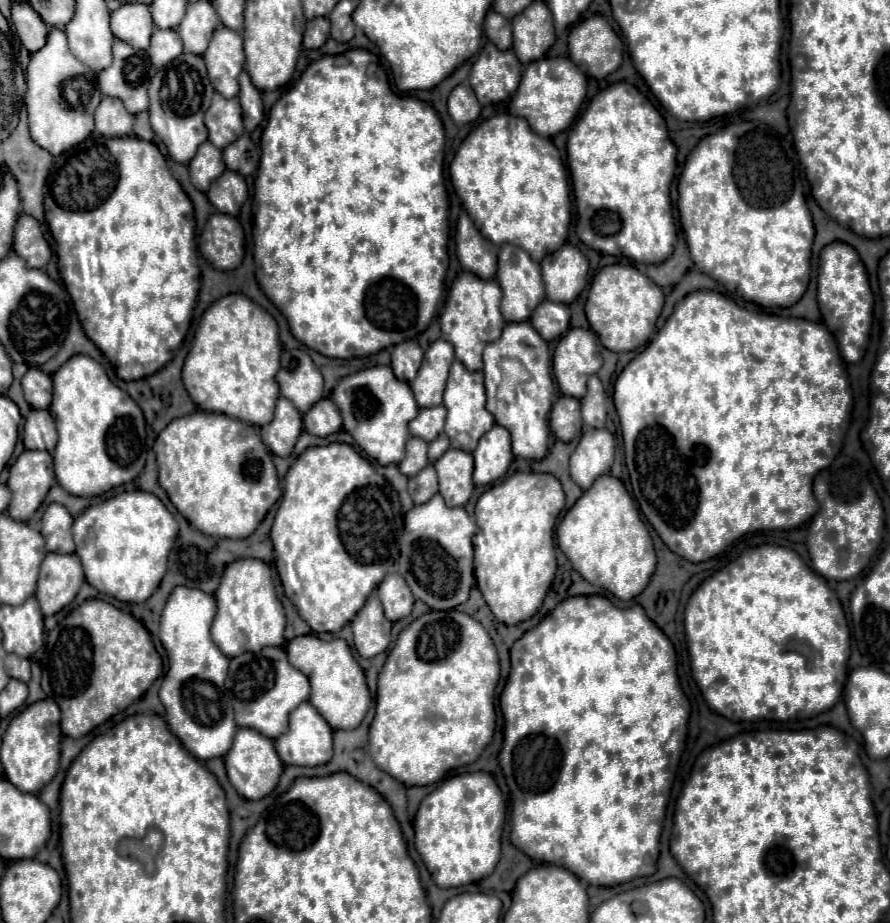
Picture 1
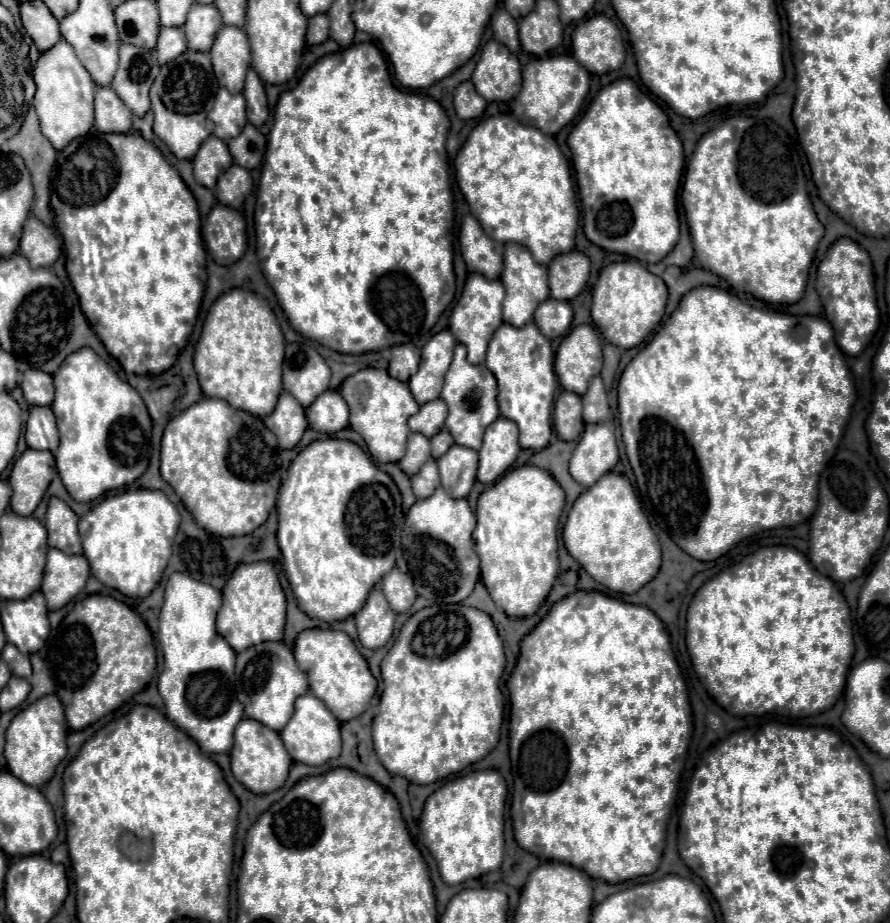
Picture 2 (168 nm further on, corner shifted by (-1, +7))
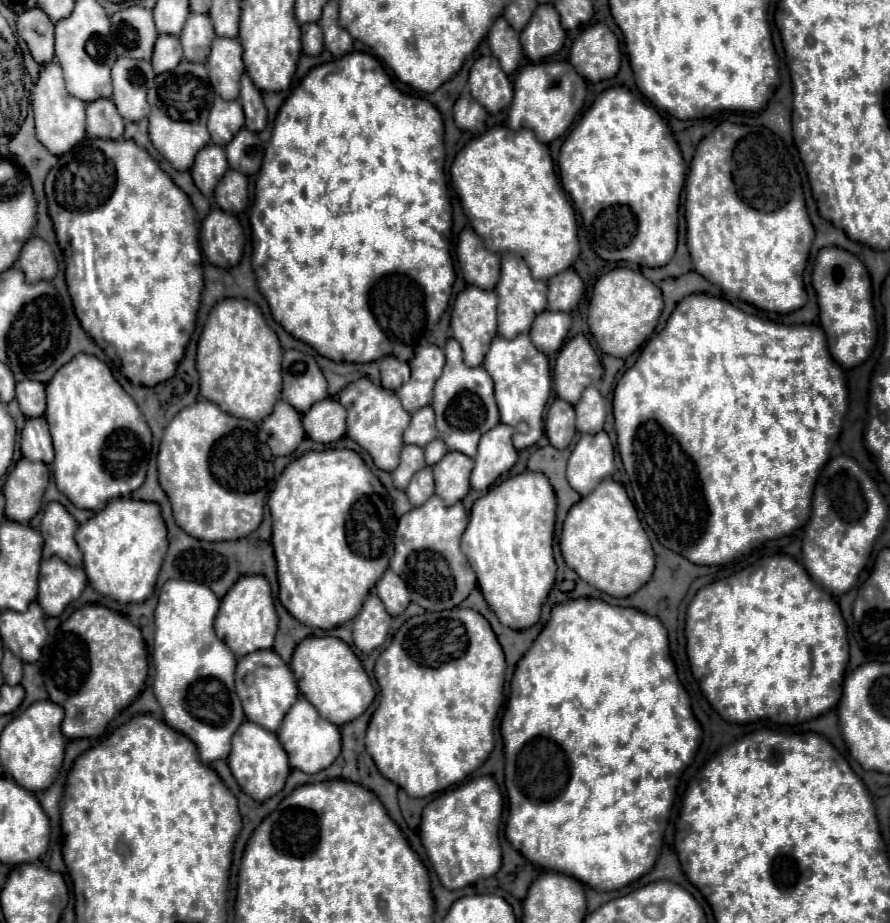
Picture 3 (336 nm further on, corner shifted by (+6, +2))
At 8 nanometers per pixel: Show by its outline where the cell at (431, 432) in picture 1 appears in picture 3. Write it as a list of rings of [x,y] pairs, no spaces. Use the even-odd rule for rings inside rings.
[[[425,406],[417,412],[411,414],[411,424],[403,434],[405,444],[417,444],[425,446],[433,438],[437,438],[437,428],[435,428],[435,414],[431,406]]]

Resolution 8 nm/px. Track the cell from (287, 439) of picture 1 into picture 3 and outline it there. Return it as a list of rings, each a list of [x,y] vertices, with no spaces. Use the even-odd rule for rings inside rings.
[[[279,400],[273,408],[273,412],[263,420],[261,430],[269,436],[269,448],[273,450],[273,456],[287,456],[291,454],[299,442],[305,438],[303,426],[301,426],[301,414],[293,410],[285,400]]]

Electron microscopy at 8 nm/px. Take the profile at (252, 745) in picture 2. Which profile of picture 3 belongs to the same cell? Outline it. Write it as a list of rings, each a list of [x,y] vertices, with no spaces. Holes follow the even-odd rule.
[[[245,720],[237,728],[237,734],[233,734],[231,754],[227,760],[229,760],[229,768],[231,768],[237,784],[243,788],[245,794],[249,794],[257,802],[263,802],[263,800],[275,796],[279,790],[283,790],[285,780],[291,772],[287,754],[285,754],[281,742],[277,742],[277,736],[249,720]]]

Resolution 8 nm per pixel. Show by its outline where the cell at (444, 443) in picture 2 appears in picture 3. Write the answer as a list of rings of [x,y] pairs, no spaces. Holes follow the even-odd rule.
[[[439,438],[433,440],[433,442],[429,442],[429,444],[425,446],[425,460],[427,460],[427,464],[429,464],[429,466],[437,464],[437,462],[445,456],[445,452],[447,452],[447,448],[445,448],[445,444],[443,444]]]

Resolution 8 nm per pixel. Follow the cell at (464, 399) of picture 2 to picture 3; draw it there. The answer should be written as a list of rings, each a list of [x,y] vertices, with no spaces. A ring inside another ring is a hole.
[[[457,340],[447,342],[445,356],[447,356],[447,362],[441,378],[435,384],[435,394],[431,404],[437,416],[439,438],[447,444],[449,450],[457,450],[473,458],[477,454],[477,442],[481,434],[485,434],[487,430],[499,424],[499,412],[493,396],[493,380],[489,378],[485,368],[465,366],[463,352]]]

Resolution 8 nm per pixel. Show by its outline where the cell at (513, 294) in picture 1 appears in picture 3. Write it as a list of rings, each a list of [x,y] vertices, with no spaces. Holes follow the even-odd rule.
[[[505,252],[501,256],[501,278],[497,282],[495,292],[499,296],[499,304],[497,304],[499,334],[503,338],[515,338],[521,332],[529,332],[533,318],[547,308],[547,282],[535,280],[527,264],[513,252]]]

